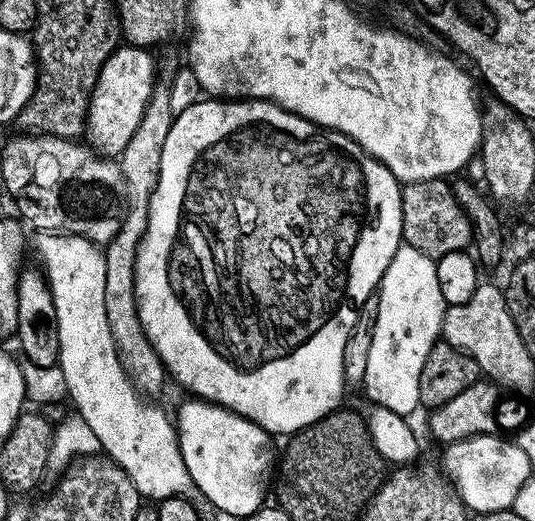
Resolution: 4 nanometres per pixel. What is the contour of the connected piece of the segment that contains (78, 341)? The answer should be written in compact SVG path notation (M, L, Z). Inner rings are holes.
M56 233L51 241L43 241L39 245L39 253L43 257L47 257L47 269L45 268L45 276L47 285L51 288L53 295L53 307L57 311L57 335L59 336L59 360L58 367L65 373L65 383L67 384L67 396L70 403L75 404L74 412L81 419L85 419L85 423L89 423L89 428L93 431L93 435L97 435L99 440L99 448L111 460L116 461L125 471L125 475L129 475L129 479L133 479L133 487L137 487L140 498L150 499L152 502L158 503L167 497L187 497L192 490L195 489L193 479L189 475L189 471L185 467L185 459L181 459L181 447L179 446L179 437L175 433L175 423L170 416L166 417L161 410L155 405L150 405L150 400L144 399L139 390L136 389L134 383L125 375L125 371L119 362L119 356L115 350L113 343L113 335L109 331L109 315L105 315L105 252L94 241L78 237L72 233Z

